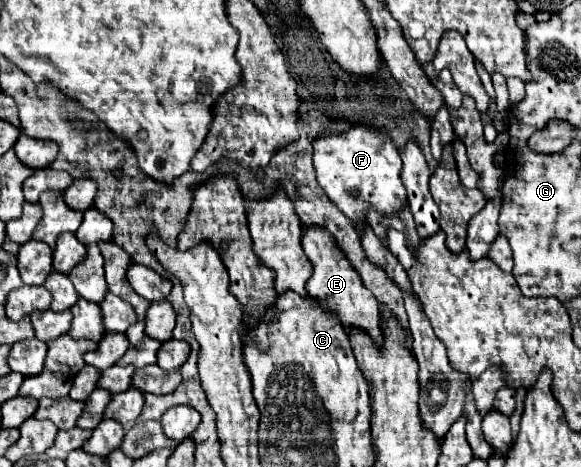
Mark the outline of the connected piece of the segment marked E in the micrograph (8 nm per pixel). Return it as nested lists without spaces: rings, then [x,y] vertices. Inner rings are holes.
[[[318,225],[306,227],[304,233],[302,233],[302,245],[304,245],[304,253],[308,255],[308,259],[312,263],[312,269],[314,269],[312,277],[306,283],[308,295],[316,297],[322,307],[328,307],[334,313],[338,313],[344,327],[352,325],[352,327],[358,327],[358,329],[366,329],[366,333],[370,333],[370,337],[374,337],[374,341],[380,341],[382,335],[380,335],[380,307],[378,307],[378,301],[362,285],[358,273],[354,271],[354,267],[348,261],[348,257],[344,255],[344,251],[338,247],[332,233],[318,227]]]

